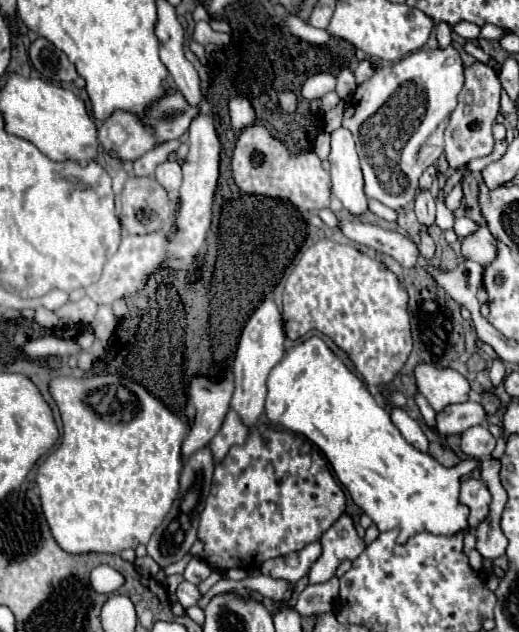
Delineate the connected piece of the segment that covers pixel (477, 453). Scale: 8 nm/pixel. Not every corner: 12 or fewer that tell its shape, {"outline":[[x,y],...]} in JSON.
{"outline":[[482,425],[466,429],[460,449],[472,459],[492,455],[496,439]]}

